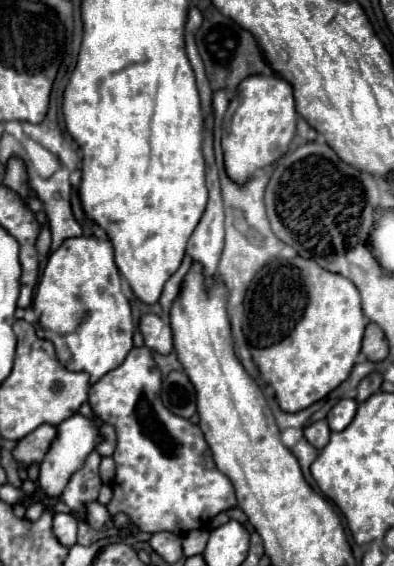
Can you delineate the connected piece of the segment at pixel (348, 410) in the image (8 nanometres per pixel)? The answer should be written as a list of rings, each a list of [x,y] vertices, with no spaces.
[[[351,397],[341,399],[337,405],[333,405],[333,409],[327,413],[327,423],[331,431],[343,431],[351,421],[353,415],[357,413],[357,401]]]

